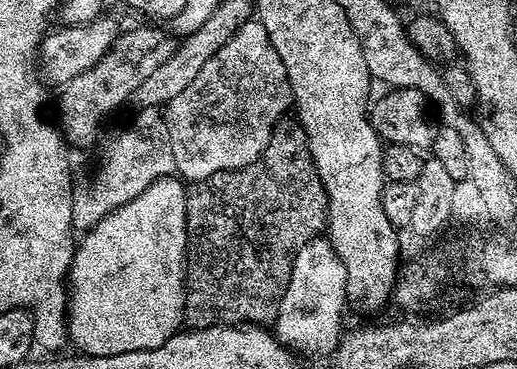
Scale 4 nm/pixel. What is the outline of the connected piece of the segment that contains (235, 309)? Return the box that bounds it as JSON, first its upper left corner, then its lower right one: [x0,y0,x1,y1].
[184,119,330,329]

